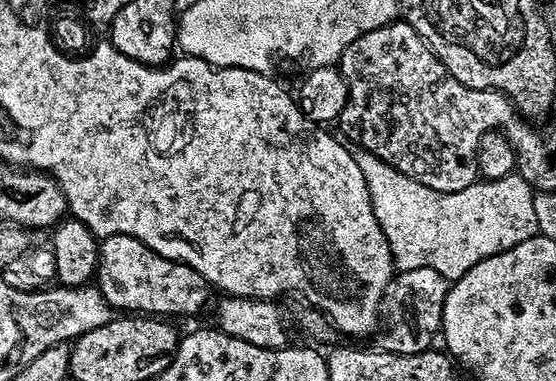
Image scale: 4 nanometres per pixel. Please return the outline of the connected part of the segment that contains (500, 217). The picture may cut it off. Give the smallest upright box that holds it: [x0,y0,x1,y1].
[355,150,539,281]

